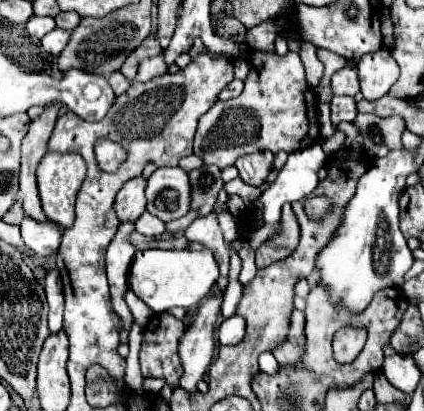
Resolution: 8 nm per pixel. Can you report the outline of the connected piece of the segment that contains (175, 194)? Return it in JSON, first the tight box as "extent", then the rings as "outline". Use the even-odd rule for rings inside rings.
{"extent":[145,167,189,223],"outline":[[[161,167],[147,179],[145,195],[151,215],[165,223],[179,219],[189,211],[189,177],[181,167]]]}

